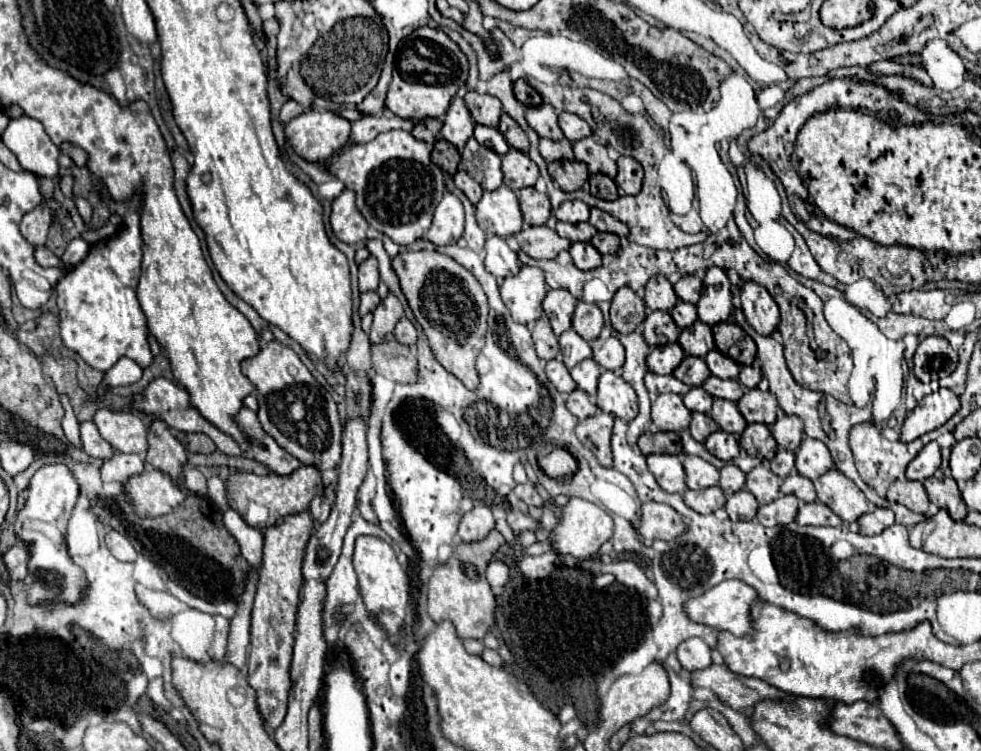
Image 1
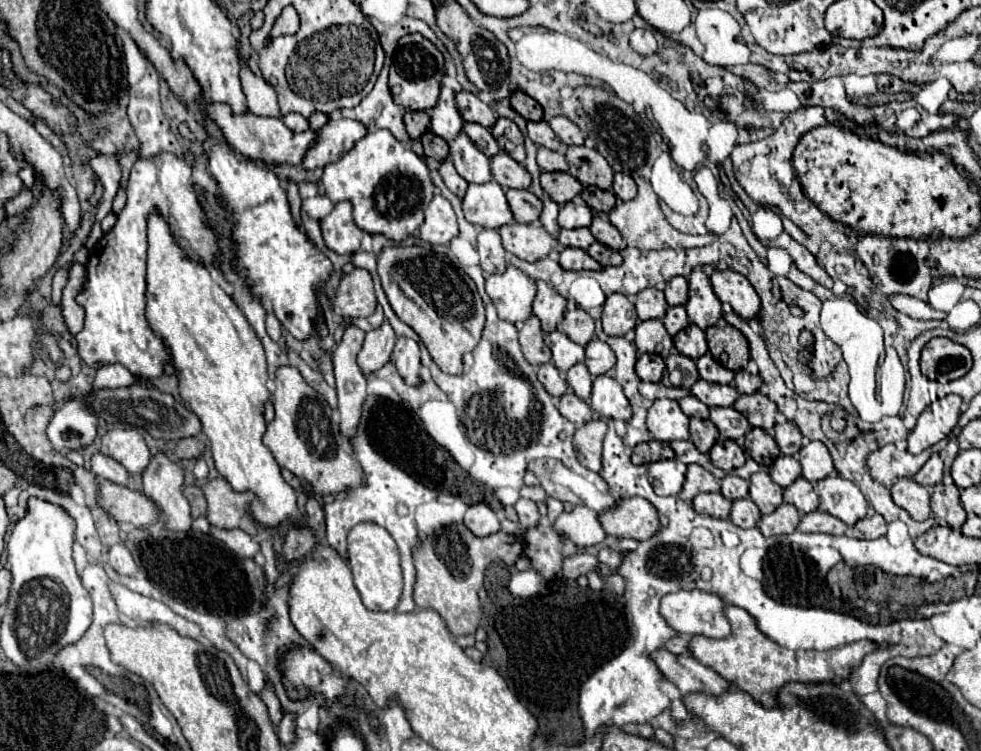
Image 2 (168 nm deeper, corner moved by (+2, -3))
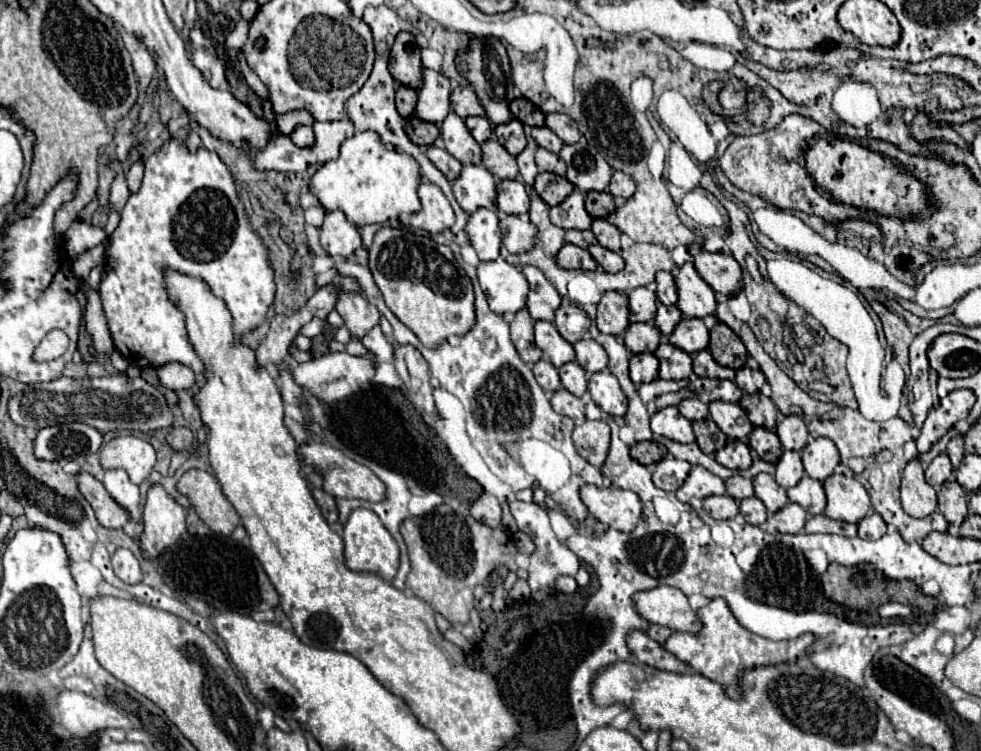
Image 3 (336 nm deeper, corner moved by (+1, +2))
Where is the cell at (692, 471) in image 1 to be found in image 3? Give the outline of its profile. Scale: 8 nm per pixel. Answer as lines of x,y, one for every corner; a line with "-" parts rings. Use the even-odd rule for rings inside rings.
693,466
687,480
677,490
677,498
681,502
689,502
691,498
705,498
711,494
725,494
725,482
703,466

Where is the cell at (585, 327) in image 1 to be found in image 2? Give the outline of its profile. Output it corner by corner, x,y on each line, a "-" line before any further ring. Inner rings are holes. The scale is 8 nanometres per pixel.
576,307
564,313
564,319
560,321
558,331
562,331
568,339
584,347
590,339
594,339
594,319
586,311

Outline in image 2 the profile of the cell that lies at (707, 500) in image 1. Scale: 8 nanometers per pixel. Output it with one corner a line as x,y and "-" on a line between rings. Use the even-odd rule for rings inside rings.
700,493
694,497
692,505
698,513
706,513
716,519
728,519
732,507
732,503
722,493

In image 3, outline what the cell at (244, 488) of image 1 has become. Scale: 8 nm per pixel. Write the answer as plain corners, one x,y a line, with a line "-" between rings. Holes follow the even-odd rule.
187,470
181,476
177,490
189,496
195,512
213,532
229,536
239,524
237,512
233,512
233,506
229,504
229,500
225,500
221,484
211,472

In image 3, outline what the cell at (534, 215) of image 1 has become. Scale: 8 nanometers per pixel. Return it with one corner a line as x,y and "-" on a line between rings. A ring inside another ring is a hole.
501,180
497,186
497,208
505,214
527,214
529,194
519,180

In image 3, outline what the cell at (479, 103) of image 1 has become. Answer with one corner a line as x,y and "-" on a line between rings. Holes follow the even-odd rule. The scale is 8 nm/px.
471,86
455,88
451,92
451,106
453,106
455,114
461,116
463,120
469,116
485,116
485,108
481,106
481,102

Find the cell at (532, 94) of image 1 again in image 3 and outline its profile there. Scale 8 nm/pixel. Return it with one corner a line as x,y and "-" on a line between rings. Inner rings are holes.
515,98
513,104
509,104
509,108
511,108
511,114
523,124
529,124
529,126
543,126
545,124
545,114
531,100

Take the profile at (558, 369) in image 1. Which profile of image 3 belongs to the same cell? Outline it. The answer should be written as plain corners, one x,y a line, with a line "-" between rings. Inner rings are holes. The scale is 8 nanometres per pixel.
539,360
535,366
533,366
533,374
539,382
539,386
545,390
545,392
555,392
561,388
561,378
559,378
559,372
553,364
549,364
549,360

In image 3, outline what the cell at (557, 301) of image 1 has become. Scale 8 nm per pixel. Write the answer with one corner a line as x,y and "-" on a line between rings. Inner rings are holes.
525,266
523,274
529,280
531,292
527,296
527,308
533,320
547,320
553,322
555,310
561,304
559,292
553,288
553,284
543,276
543,272
535,266

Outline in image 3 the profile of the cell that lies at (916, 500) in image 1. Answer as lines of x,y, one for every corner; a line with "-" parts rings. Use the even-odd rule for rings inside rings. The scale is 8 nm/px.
919,460
907,462
901,476
901,504
913,518
925,518
937,510
937,494
923,478

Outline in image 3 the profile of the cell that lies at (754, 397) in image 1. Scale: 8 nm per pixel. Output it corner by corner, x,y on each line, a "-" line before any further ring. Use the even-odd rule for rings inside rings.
761,392
755,394
743,394
739,400
741,408
747,412
753,426
761,426
771,430
777,422
777,406
771,402
771,398
763,396

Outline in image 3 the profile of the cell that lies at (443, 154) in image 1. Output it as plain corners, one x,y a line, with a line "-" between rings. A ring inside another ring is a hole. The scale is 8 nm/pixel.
415,116
409,118
409,124
405,124
405,130
407,130
407,136
417,144
417,146
431,146
439,136
439,128
431,122
423,122

